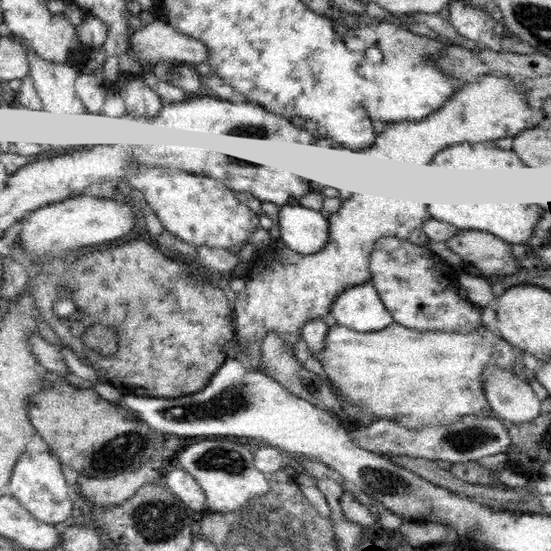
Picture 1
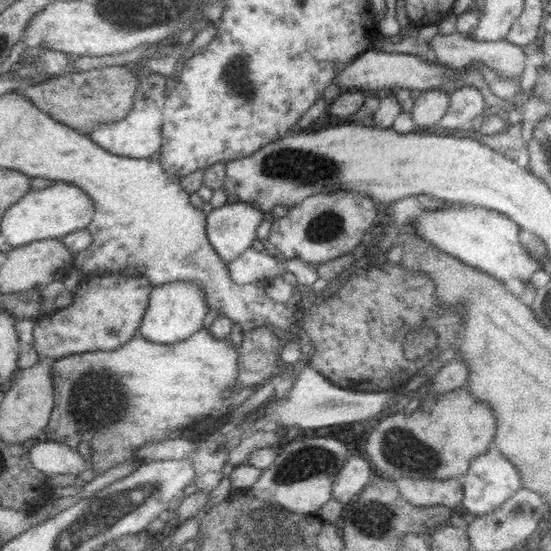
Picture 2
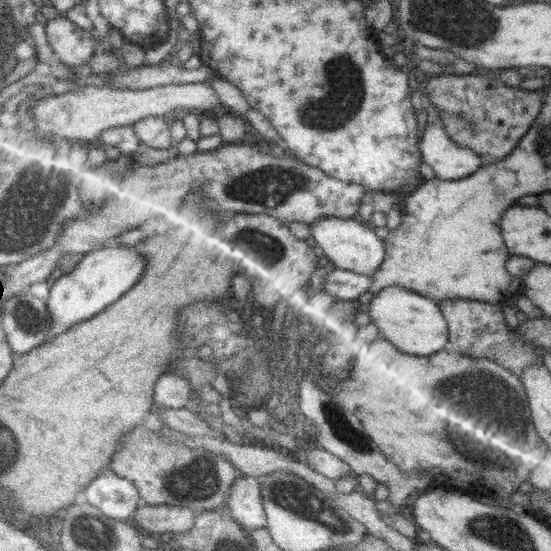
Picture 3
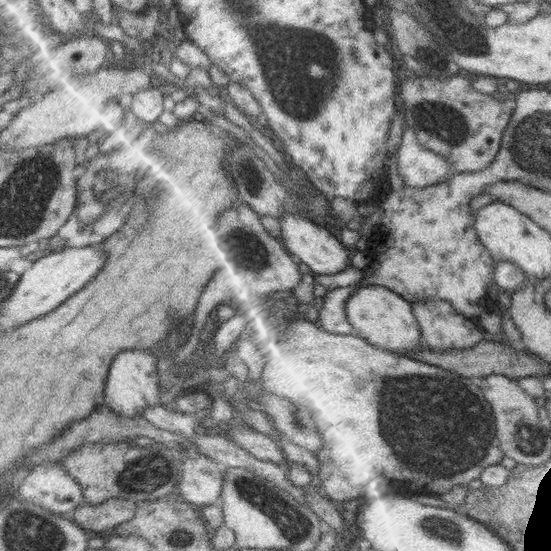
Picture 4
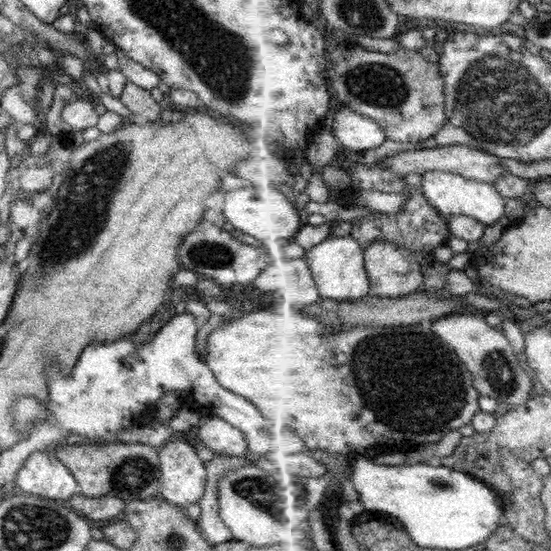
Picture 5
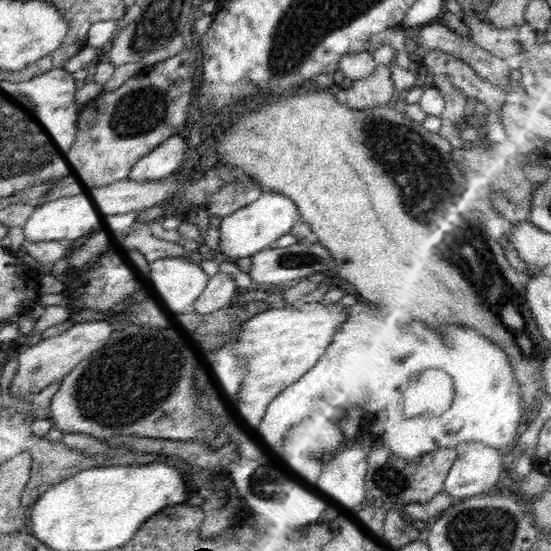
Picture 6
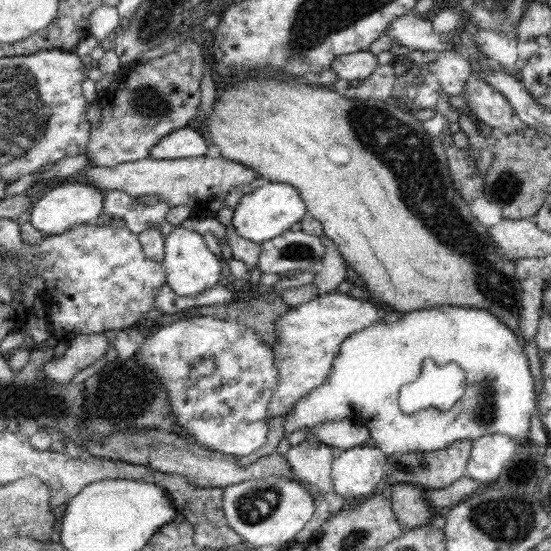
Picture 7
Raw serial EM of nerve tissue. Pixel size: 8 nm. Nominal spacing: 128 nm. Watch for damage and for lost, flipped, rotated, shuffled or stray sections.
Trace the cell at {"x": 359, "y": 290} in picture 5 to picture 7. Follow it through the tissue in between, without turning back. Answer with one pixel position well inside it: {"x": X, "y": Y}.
{"x": 189, "y": 268}

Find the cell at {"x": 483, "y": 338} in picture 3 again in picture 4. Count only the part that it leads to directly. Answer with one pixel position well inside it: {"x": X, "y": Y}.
{"x": 442, "y": 326}

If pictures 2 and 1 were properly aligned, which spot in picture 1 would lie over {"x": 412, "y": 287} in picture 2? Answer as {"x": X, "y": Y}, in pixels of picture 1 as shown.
{"x": 113, "y": 283}

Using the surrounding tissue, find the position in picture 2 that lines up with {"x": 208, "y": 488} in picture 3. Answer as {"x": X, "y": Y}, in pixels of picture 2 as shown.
{"x": 390, "y": 459}

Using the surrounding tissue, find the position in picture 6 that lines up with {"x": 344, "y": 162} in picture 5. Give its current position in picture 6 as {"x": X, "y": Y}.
{"x": 161, "y": 190}

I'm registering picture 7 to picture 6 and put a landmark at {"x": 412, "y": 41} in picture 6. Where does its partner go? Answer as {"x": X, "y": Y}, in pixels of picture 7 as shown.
{"x": 413, "y": 40}

